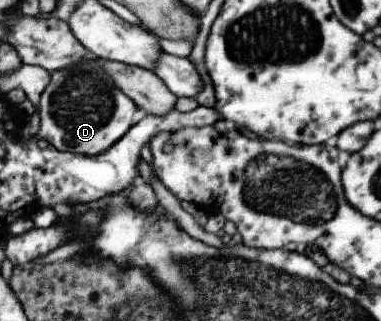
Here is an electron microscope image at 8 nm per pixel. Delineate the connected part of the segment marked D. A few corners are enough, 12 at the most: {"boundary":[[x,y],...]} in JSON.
{"boundary":[[93,58],[51,72],[36,138],[104,153],[137,107]]}

